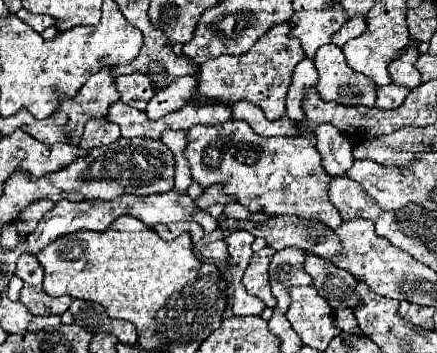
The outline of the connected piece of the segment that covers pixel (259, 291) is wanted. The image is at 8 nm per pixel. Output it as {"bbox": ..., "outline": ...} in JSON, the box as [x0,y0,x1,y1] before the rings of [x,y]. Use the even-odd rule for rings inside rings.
{"bbox":[242,246,277,308],"outline":[[[268,246],[260,252],[254,252],[250,258],[250,264],[242,276],[242,284],[246,286],[248,293],[260,298],[269,308],[277,305],[269,283],[268,264],[270,264],[272,256],[274,256],[274,250]]]}

